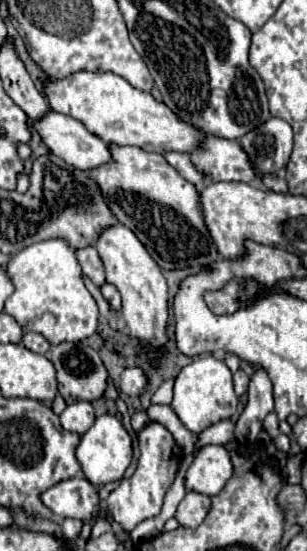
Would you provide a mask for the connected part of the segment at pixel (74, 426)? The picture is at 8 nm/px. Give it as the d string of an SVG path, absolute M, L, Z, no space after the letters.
M73 402L69 404L63 414L59 416L61 418L61 426L69 432L75 432L75 434L85 434L93 422L95 422L95 412L93 412L93 406L89 402Z

